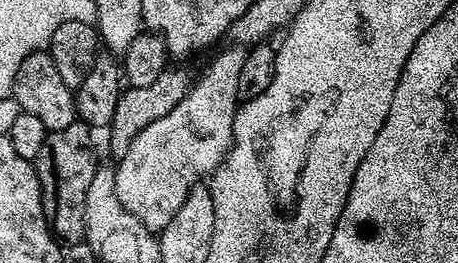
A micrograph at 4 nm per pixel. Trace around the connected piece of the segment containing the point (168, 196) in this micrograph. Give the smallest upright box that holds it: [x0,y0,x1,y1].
[115,45,246,233]

